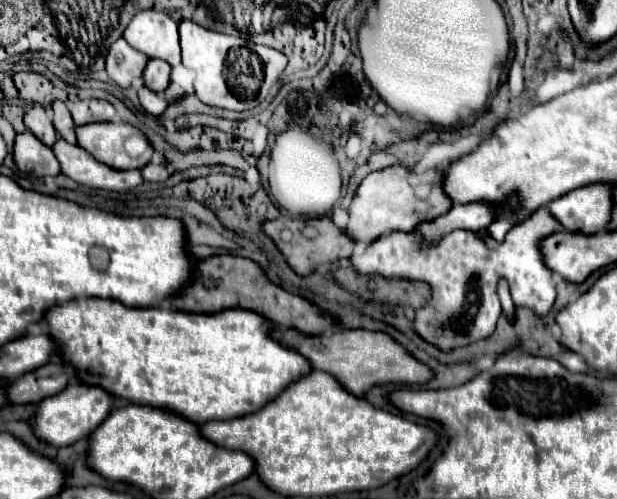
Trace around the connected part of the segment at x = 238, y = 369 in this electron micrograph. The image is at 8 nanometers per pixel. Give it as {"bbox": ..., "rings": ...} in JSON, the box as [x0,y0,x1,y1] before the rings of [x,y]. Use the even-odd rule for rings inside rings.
{"bbox":[46,297,314,425],"rings":[[[82,297],[82,299],[70,299],[70,301],[64,301],[62,305],[56,305],[54,309],[50,309],[50,313],[46,313],[46,319],[50,323],[50,335],[58,337],[58,341],[62,345],[62,359],[70,361],[70,365],[74,365],[78,369],[80,381],[88,381],[88,385],[102,385],[104,389],[110,389],[110,393],[116,393],[116,397],[128,399],[138,405],[146,403],[152,407],[168,407],[172,411],[180,413],[182,417],[186,417],[194,423],[200,423],[200,425],[206,421],[212,421],[212,419],[234,419],[234,417],[250,415],[250,413],[262,409],[268,401],[274,401],[278,397],[278,393],[282,393],[288,385],[292,385],[294,381],[298,381],[314,371],[310,367],[312,363],[304,355],[300,355],[294,349],[284,349],[284,345],[280,345],[272,337],[272,333],[270,333],[272,325],[268,323],[266,317],[262,317],[260,313],[254,313],[254,311],[246,311],[246,309],[226,309],[220,313],[202,315],[202,313],[186,313],[186,311],[174,311],[174,309],[126,307],[116,299]]]}

